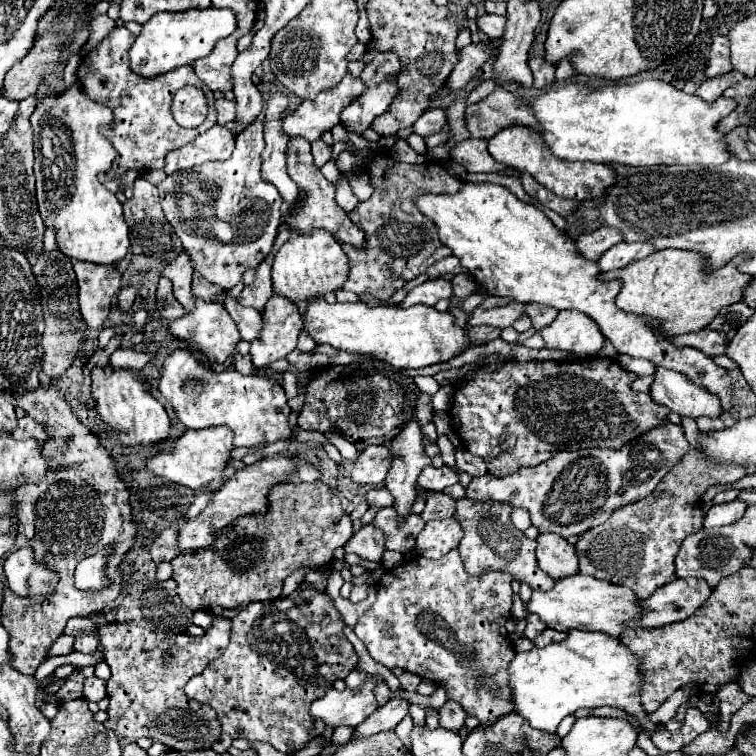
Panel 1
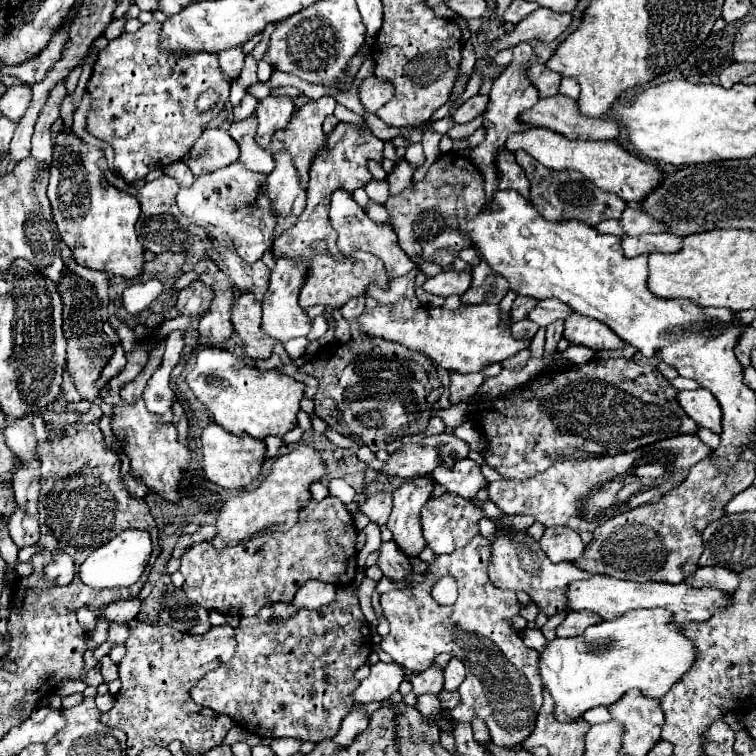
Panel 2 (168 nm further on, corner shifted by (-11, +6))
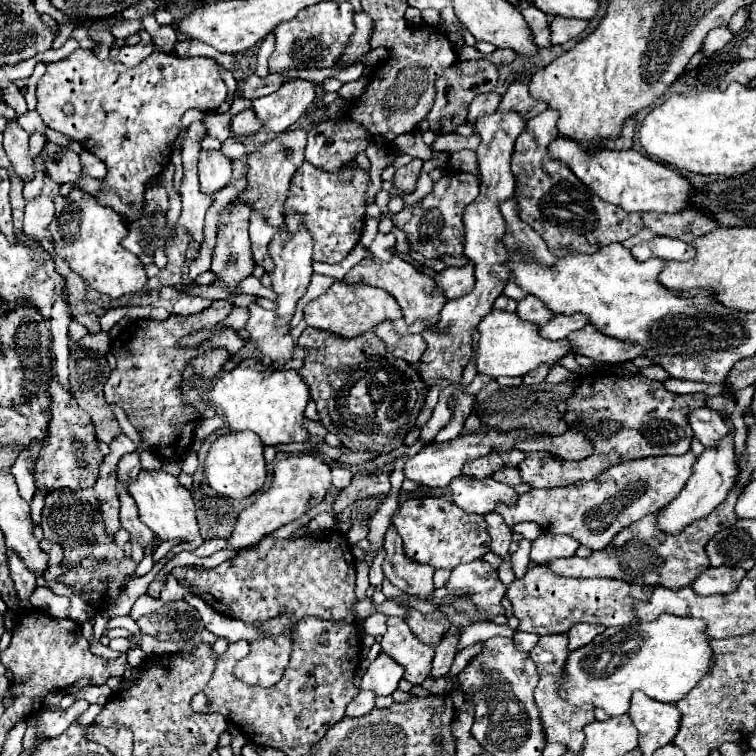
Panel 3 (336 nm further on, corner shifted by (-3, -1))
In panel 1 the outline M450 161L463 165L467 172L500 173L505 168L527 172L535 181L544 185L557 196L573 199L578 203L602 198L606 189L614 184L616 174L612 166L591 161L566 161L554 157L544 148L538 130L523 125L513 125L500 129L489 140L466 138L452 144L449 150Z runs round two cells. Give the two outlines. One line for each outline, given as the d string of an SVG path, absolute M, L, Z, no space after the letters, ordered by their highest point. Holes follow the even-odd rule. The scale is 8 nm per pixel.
M513 125L500 129L495 136L487 140L488 151L498 164L513 168L518 172L527 172L535 181L544 185L557 196L564 199L573 199L578 203L585 200L602 198L606 189L614 184L616 174L612 166L592 163L591 161L566 161L554 157L544 148L538 130L523 125Z
M466 138L452 144L450 161L463 165L467 172L500 173L506 166L493 160L488 151L487 140Z

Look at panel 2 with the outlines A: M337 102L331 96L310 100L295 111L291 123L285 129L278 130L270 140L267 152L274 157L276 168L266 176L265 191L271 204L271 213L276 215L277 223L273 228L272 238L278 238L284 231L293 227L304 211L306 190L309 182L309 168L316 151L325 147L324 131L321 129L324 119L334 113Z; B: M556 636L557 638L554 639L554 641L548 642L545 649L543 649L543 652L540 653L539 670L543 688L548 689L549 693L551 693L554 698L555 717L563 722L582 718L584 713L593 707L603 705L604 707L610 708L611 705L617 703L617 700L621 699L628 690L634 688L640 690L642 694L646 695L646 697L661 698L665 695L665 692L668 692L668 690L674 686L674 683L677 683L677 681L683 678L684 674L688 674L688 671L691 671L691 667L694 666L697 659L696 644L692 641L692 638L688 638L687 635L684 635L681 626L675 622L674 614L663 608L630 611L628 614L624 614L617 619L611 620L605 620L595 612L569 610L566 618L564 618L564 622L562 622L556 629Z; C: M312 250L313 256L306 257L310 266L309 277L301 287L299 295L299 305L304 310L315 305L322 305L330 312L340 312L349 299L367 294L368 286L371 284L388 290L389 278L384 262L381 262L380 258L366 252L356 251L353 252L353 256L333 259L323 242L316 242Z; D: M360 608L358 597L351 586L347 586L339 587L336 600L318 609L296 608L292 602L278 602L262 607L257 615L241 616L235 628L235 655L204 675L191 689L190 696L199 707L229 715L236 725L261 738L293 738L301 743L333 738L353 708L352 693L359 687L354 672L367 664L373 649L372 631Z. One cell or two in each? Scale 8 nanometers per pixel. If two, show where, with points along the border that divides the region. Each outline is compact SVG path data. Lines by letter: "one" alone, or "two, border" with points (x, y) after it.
A: two, border (273, 156), (279, 152), (284, 152), (288, 156), (298, 176), (299, 186), (305, 190)
B: two, border (605, 620), (589, 626), (576, 636), (557, 638)
C: one
D: one

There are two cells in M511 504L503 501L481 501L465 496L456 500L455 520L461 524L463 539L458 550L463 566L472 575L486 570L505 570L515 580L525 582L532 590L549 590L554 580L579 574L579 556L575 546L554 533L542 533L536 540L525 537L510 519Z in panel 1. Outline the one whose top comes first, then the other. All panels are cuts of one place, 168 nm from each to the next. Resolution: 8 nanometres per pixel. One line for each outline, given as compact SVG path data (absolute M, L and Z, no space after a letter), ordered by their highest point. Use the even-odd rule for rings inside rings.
M465 496L456 500L455 520L461 524L463 539L458 550L463 566L472 575L482 575L486 570L505 570L515 580L525 582L532 590L549 590L554 580L539 568L536 559L537 540L525 537L513 526L510 519L511 504L503 501L481 501Z
M542 533L536 540L536 559L548 577L557 580L579 574L579 556L567 539L554 533Z

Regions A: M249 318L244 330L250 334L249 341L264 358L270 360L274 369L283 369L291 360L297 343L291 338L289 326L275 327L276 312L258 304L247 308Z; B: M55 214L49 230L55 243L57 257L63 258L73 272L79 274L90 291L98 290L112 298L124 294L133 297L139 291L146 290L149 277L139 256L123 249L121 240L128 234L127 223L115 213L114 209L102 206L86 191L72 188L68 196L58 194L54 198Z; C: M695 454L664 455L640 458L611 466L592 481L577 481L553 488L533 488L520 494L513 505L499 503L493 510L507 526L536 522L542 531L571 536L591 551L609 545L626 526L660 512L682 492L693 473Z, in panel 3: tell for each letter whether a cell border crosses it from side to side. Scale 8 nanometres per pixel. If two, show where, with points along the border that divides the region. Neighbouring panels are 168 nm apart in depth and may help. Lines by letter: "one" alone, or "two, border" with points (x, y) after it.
A: one
B: one
C: one

